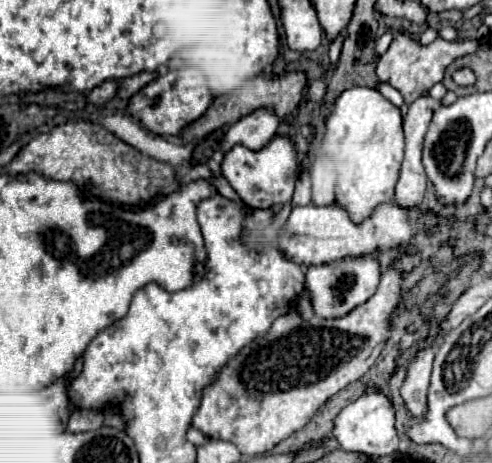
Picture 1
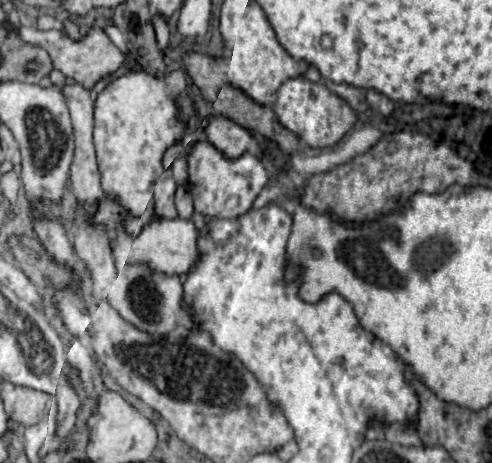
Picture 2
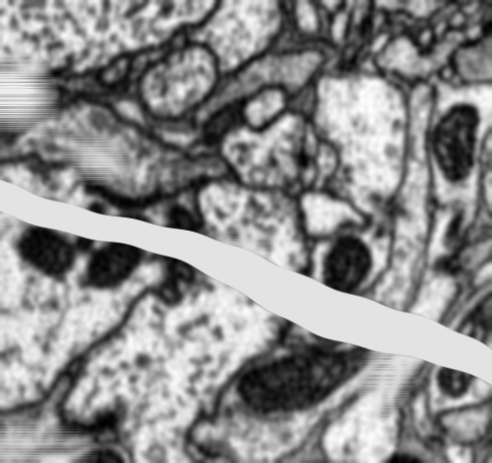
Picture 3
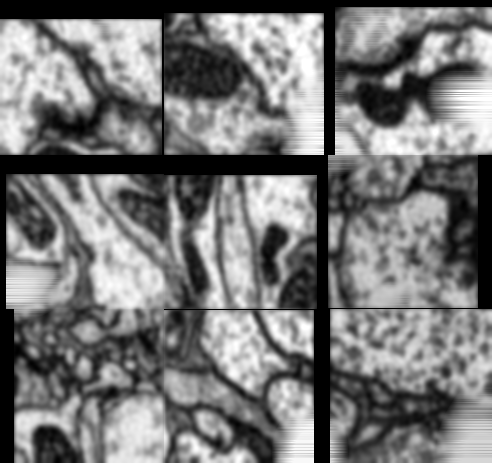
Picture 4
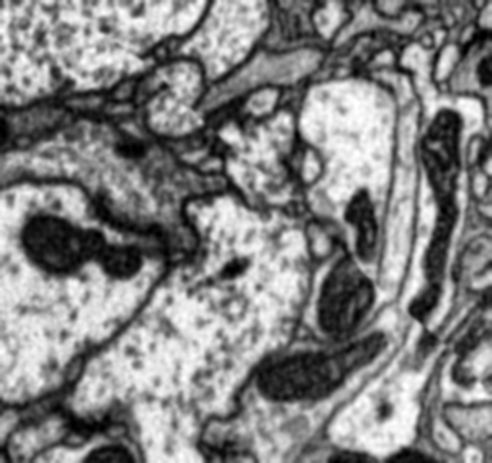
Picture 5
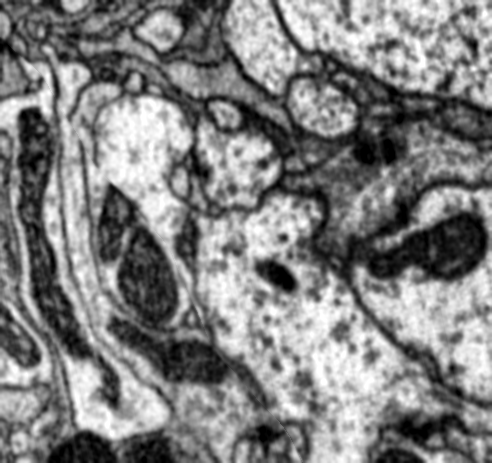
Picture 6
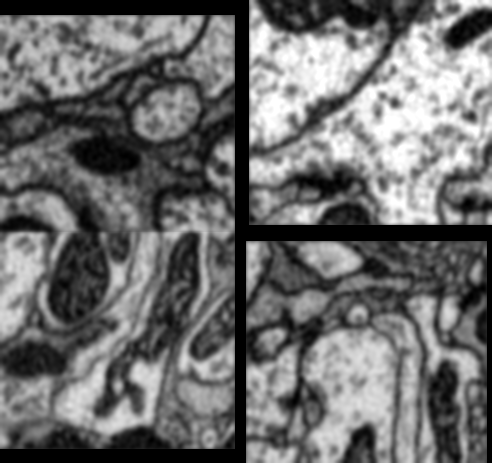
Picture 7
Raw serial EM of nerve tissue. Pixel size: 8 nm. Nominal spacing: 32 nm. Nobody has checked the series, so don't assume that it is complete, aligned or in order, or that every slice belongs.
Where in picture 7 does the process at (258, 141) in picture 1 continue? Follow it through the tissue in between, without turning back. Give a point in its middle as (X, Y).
(272, 337)

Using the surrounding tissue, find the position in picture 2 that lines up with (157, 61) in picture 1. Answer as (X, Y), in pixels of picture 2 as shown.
(329, 73)

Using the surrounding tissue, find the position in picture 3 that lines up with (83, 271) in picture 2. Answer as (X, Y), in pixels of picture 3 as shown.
(420, 261)

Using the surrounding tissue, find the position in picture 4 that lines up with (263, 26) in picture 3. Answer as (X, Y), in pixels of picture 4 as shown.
(217, 350)

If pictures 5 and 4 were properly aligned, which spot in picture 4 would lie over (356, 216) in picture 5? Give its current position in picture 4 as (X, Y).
(279, 243)

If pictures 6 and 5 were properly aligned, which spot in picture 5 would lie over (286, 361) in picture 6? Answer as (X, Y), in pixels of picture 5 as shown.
(220, 359)

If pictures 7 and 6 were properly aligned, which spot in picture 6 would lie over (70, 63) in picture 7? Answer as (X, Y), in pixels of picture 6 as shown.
(416, 58)

